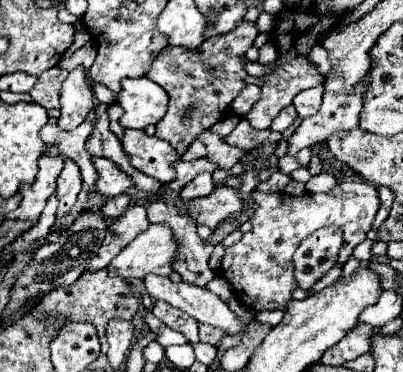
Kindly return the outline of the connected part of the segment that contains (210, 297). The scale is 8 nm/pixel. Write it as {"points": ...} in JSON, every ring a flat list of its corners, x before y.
{"points":[[149,274,145,278,145,286,153,300,165,300,171,306,187,312,201,324,219,326,229,334,241,332,241,322,235,316,235,312,231,312,217,294,205,288,193,284,189,286,187,282,175,284,167,276,155,276,155,274]]}

